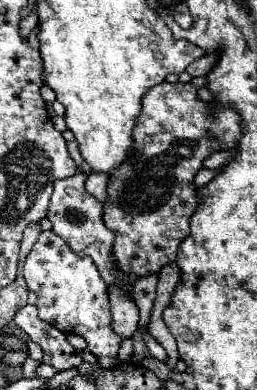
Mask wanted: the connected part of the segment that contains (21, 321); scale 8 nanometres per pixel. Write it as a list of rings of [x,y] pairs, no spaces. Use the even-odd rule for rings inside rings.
[[[26,305],[16,315],[16,325],[22,327],[34,343],[38,343],[44,351],[42,361],[52,365],[58,373],[78,367],[83,362],[82,351],[78,351],[66,341],[66,335],[58,331],[54,325],[48,325],[38,317],[38,309],[34,305]]]

